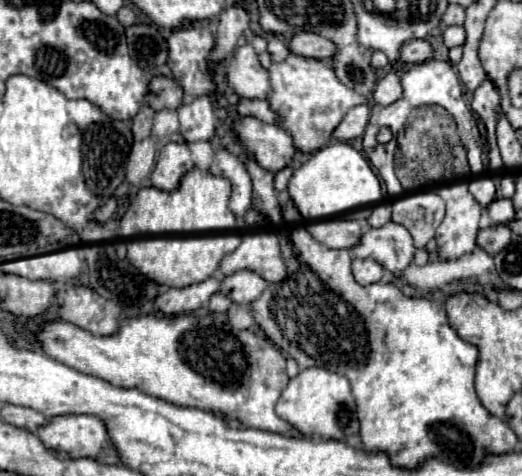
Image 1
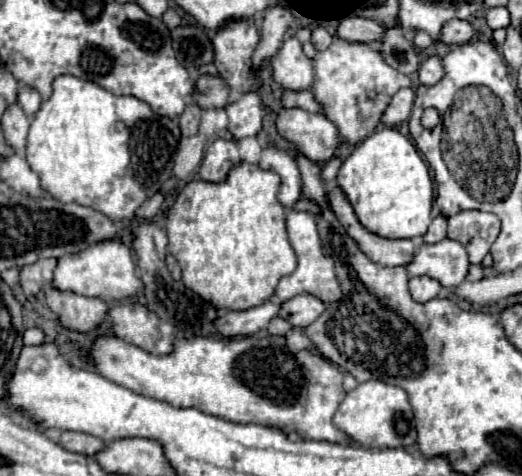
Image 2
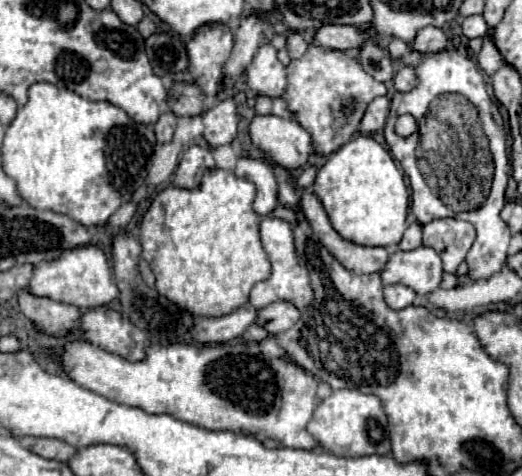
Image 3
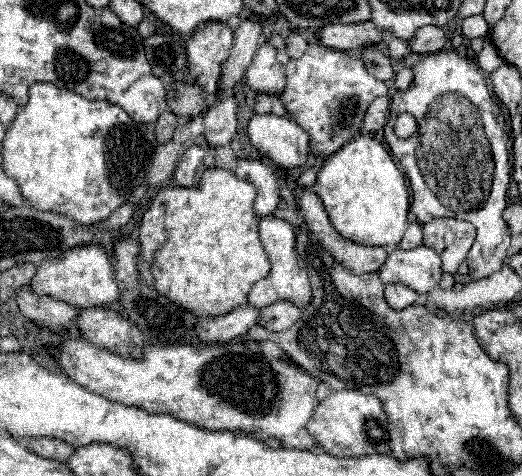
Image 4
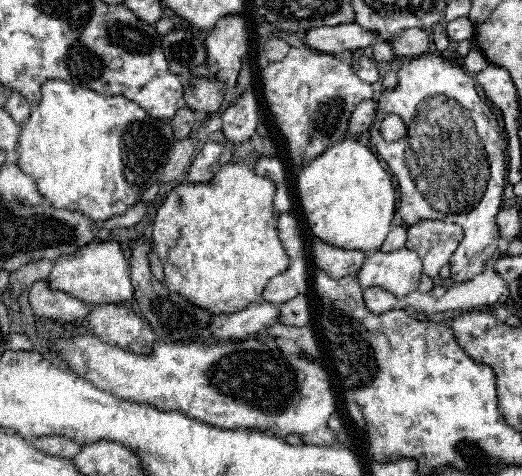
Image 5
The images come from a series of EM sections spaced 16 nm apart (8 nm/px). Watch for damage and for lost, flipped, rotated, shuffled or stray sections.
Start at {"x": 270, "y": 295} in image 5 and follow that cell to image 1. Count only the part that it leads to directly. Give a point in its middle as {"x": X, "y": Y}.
{"x": 260, "y": 253}

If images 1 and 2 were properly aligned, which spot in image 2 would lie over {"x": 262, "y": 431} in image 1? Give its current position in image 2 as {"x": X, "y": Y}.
{"x": 320, "y": 442}

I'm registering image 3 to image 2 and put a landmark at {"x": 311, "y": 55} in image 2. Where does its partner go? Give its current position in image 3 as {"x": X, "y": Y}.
{"x": 286, "y": 63}

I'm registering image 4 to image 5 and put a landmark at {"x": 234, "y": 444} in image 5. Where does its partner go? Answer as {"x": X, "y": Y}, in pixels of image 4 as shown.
{"x": 221, "y": 447}

